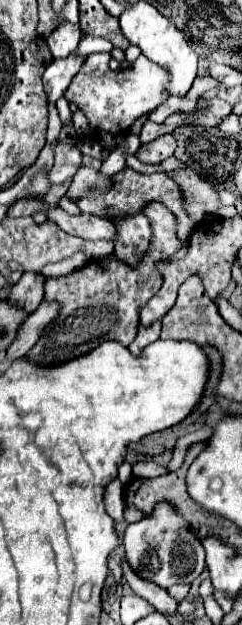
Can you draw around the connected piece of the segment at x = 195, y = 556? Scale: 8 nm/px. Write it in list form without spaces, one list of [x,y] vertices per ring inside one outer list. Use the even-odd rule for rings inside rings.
[[[159,504],[153,514],[145,516],[141,522],[129,524],[123,536],[123,546],[127,552],[127,562],[137,576],[161,588],[169,588],[173,584],[191,584],[205,570],[205,550],[201,542],[187,532],[183,518],[167,504]]]

